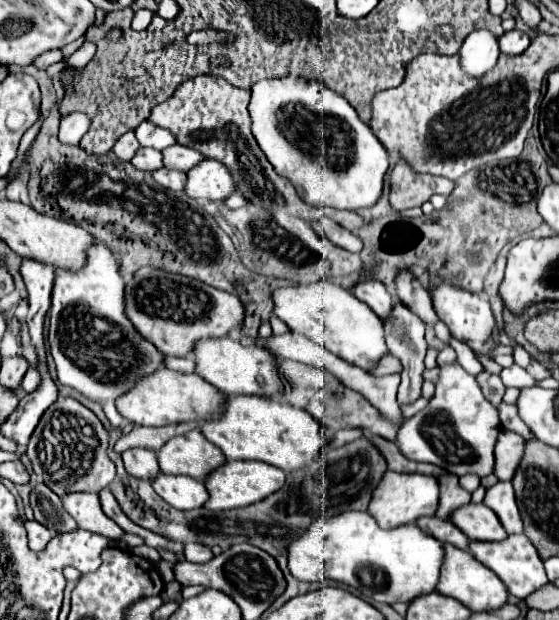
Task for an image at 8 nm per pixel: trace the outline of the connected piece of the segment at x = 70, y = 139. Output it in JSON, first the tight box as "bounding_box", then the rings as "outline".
{"bounding_box":[58,111,90,145],"outline":[[[74,111],[62,117],[58,139],[66,145],[78,145],[88,129],[90,129],[90,117],[86,113]]]}

